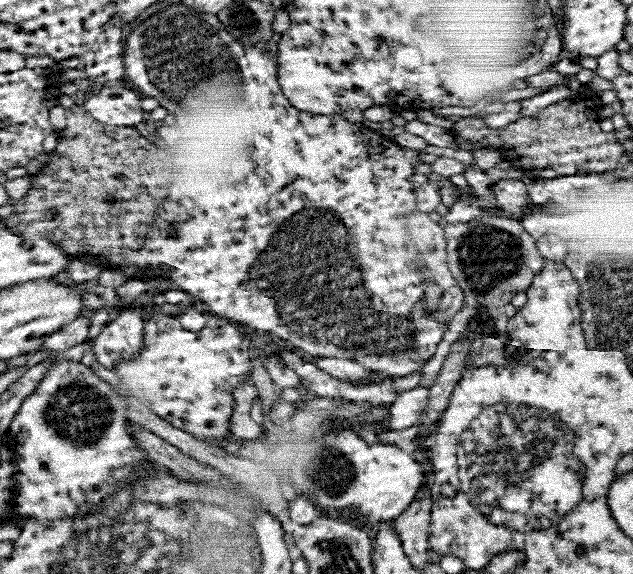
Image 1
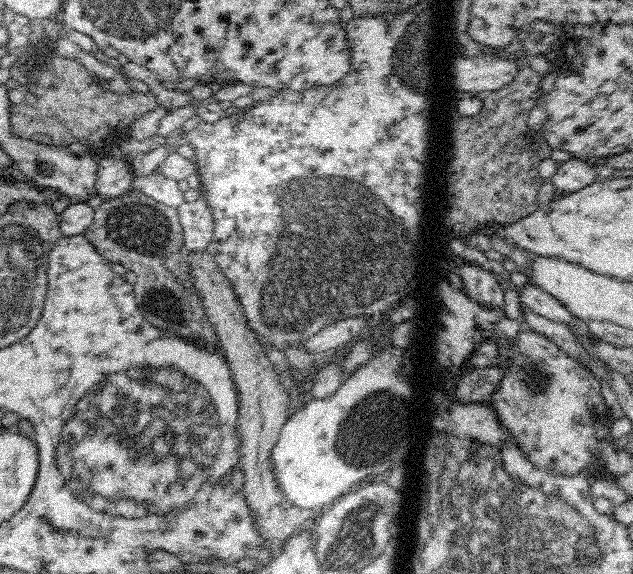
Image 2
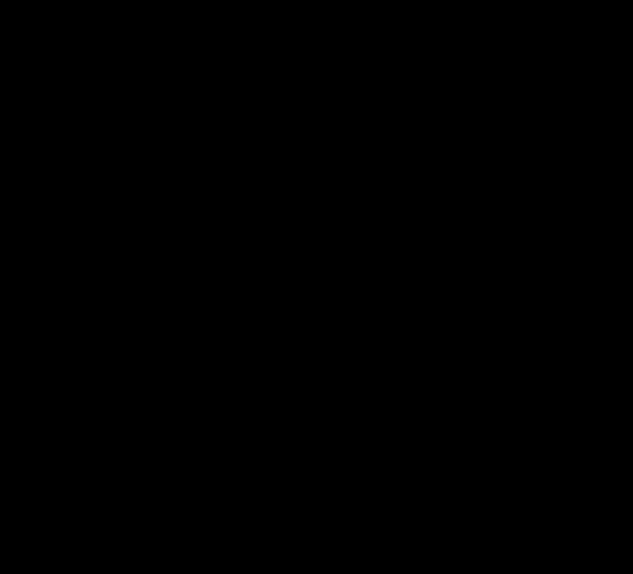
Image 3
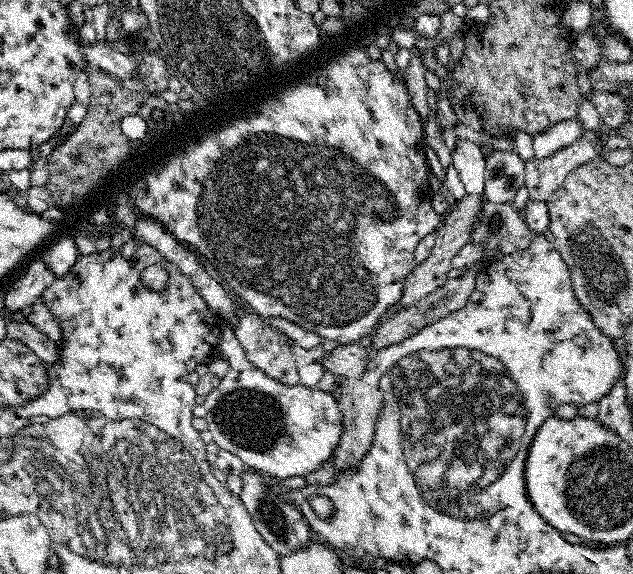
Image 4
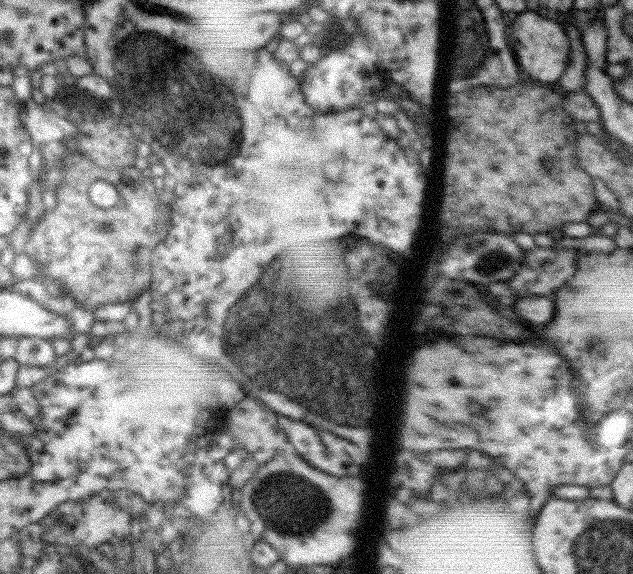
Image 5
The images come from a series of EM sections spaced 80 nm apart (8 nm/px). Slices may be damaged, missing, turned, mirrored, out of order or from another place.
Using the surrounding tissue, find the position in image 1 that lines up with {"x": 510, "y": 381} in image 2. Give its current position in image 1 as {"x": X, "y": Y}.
{"x": 104, "y": 424}

